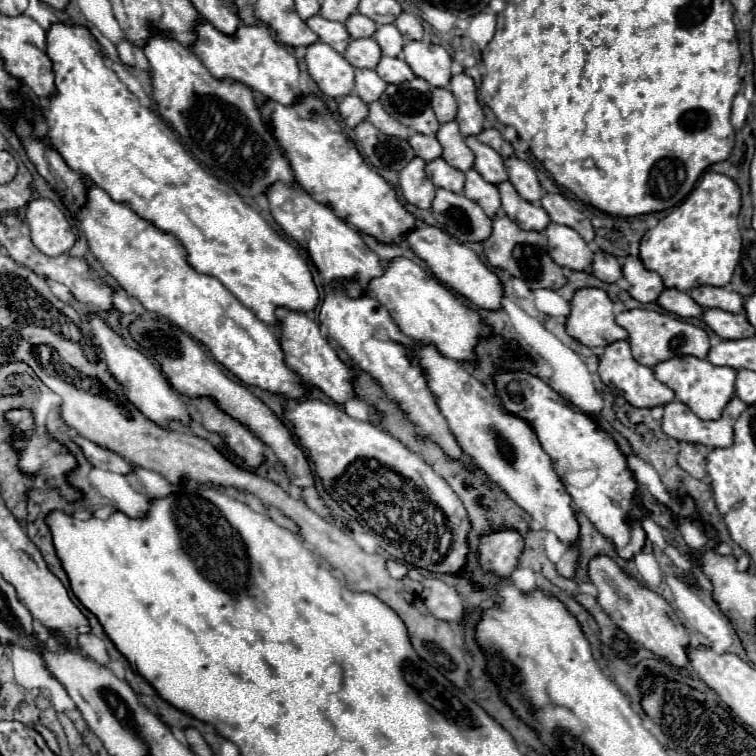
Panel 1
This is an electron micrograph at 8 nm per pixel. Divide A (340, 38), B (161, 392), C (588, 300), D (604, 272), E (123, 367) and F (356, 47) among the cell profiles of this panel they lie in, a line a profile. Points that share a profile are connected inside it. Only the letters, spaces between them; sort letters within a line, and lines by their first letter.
A
B E
C
D
F

